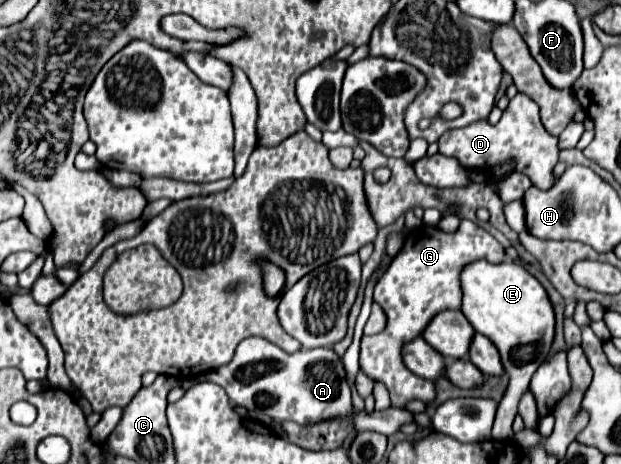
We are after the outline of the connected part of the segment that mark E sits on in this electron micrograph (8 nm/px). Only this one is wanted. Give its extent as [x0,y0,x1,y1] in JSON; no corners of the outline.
[461,260,555,442]

